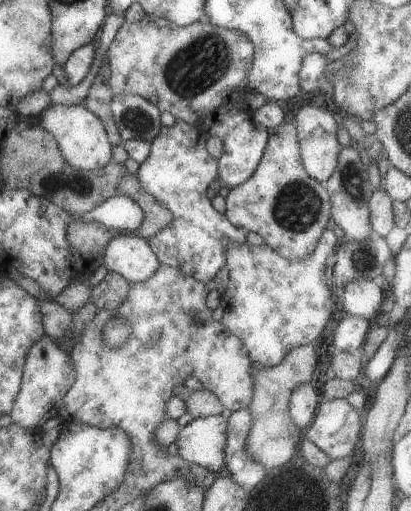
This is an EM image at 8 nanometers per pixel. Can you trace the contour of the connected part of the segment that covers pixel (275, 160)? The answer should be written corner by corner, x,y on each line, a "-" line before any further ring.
283,122
269,131
254,173
244,183
230,189
225,200
223,215
228,222
258,234
267,247
284,259
302,259
314,251
321,234
332,226
327,190
304,171
293,123

